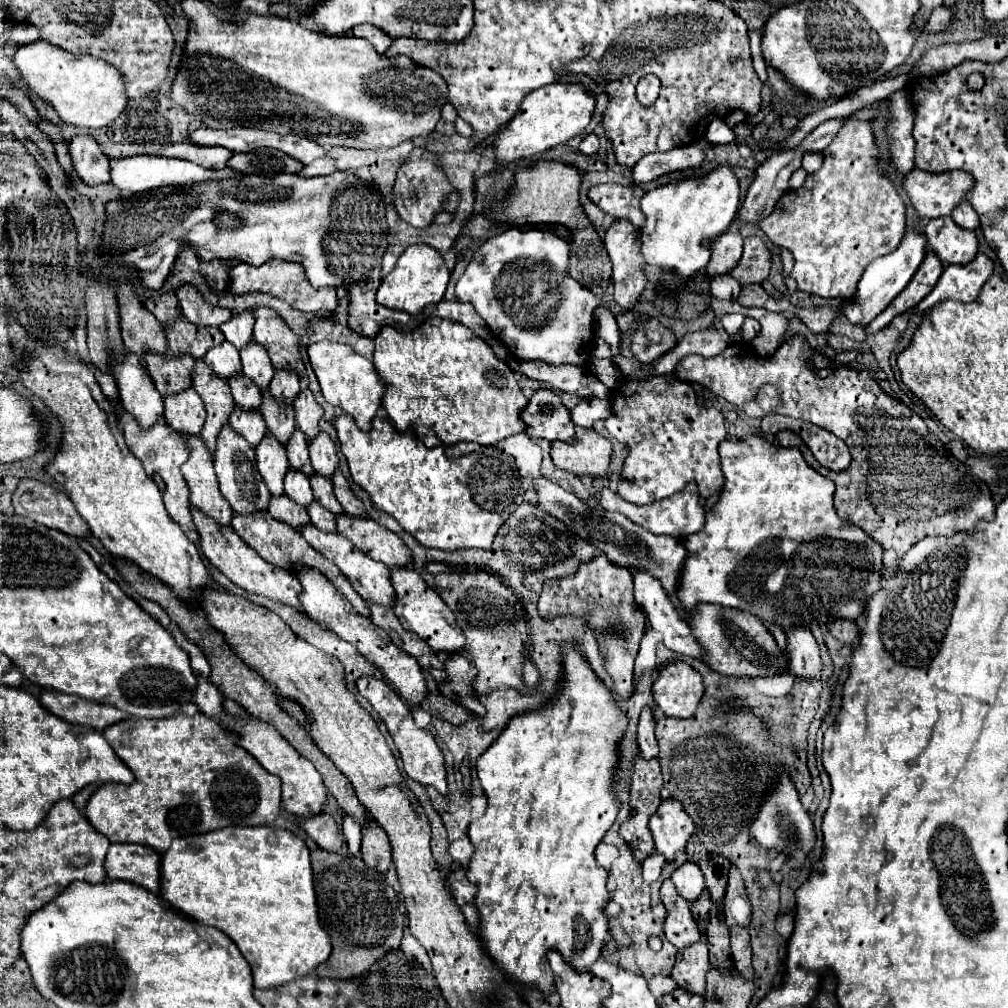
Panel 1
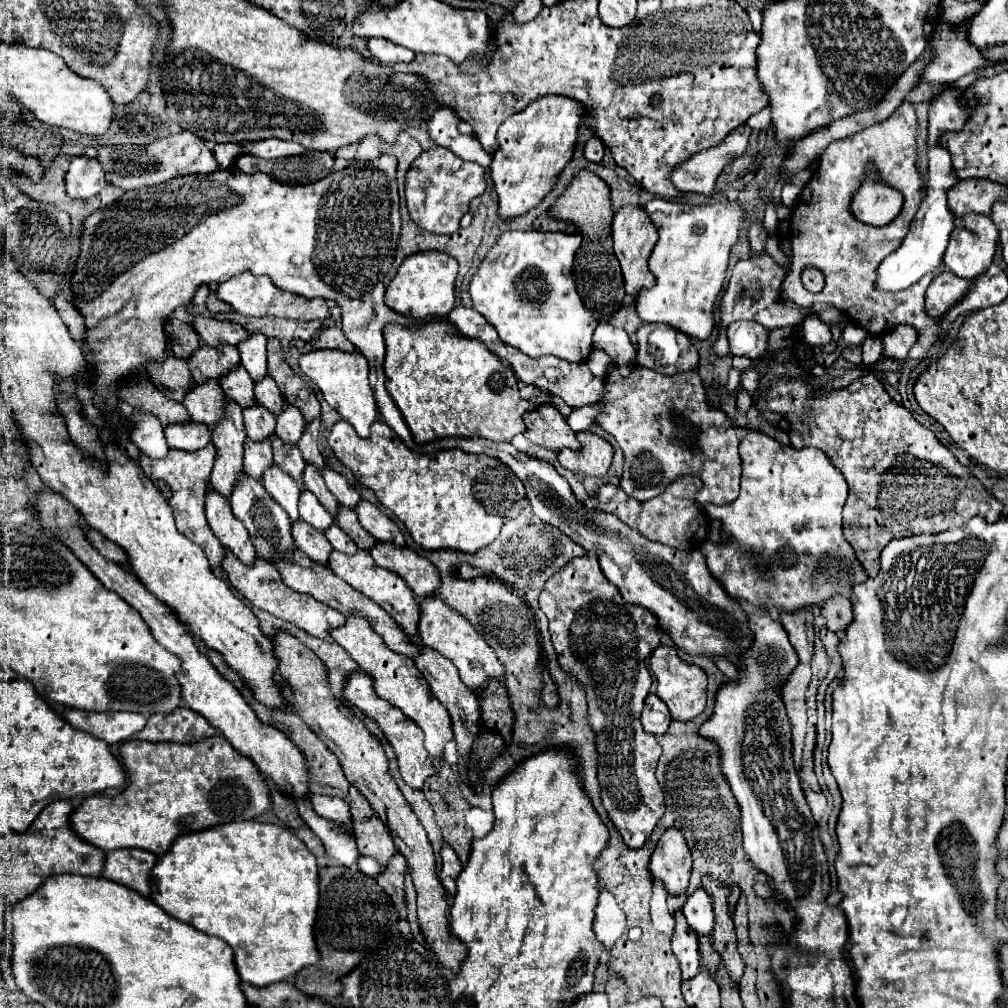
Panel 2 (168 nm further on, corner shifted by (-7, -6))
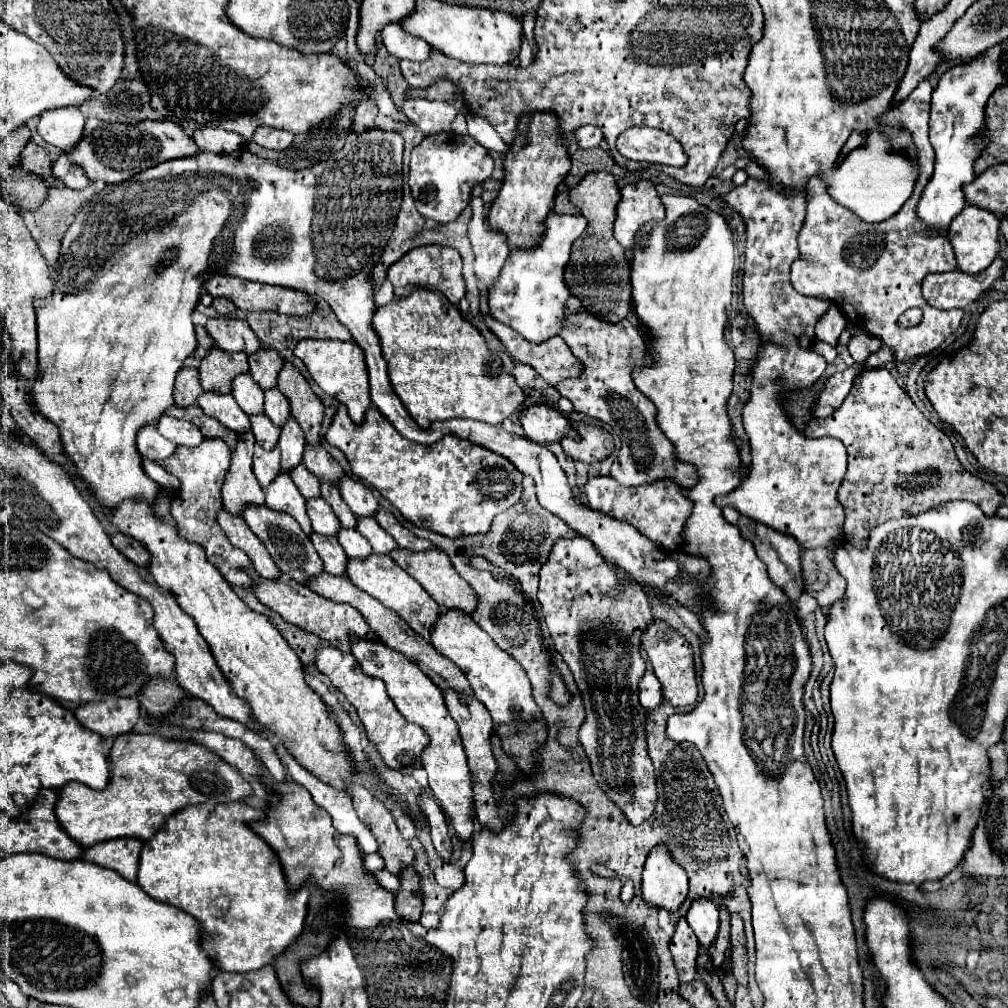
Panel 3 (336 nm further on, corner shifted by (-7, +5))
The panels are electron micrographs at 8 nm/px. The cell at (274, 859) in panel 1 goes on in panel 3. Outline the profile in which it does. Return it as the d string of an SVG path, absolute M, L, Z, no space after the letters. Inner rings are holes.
M244 802L218 804L212 810L188 806L176 812L154 838L144 842L140 854L140 888L154 900L172 904L198 918L204 928L204 950L214 958L218 968L226 972L252 972L272 964L284 948L298 940L308 912L308 884L302 884L296 892L290 890L276 852L250 828L250 822L256 820L264 820L264 812Z

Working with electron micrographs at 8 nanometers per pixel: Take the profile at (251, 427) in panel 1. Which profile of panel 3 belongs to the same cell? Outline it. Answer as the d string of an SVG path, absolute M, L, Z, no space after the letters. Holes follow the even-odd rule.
M254 444L254 474L262 488L266 488L274 476L280 472L280 448L276 446L272 452Z

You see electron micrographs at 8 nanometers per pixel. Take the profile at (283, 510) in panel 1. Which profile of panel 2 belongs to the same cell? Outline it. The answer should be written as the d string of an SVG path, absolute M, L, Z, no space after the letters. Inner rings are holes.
M304 521L292 523L292 531L294 531L292 535L296 539L296 547L304 555L308 555L318 565L328 565L332 545L328 543L328 539L324 535L320 535L320 531L316 531L314 527L308 527L308 523L304 523Z

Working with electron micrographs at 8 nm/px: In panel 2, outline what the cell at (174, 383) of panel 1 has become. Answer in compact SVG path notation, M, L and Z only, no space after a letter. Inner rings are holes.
M204 383L200 387L192 387L182 405L188 409L196 423L206 423L214 427L224 419L224 401L226 395L220 383Z

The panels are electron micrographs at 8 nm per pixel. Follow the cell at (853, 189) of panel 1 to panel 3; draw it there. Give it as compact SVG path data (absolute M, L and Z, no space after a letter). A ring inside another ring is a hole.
M922 80L918 84L918 88L914 88L912 94L904 102L900 102L896 108L890 108L888 112L884 112L884 116L880 116L880 124L888 124L888 126L910 132L912 140L916 144L918 180L916 180L912 196L904 204L904 208L900 208L900 212L896 216L892 216L890 220L884 220L880 224L866 224L854 212L848 212L848 208L840 208L840 204L834 204L832 196L828 196L828 186L824 184L824 180L820 176L812 176L812 180L808 180L808 184L806 184L806 196L808 196L806 220L798 234L798 248L800 248L802 260L796 260L792 264L792 272L790 272L790 282L796 292L800 292L804 296L814 296L814 298L824 296L824 298L836 302L852 326L868 332L872 336L878 336L884 344L888 344L894 350L896 360L906 360L906 358L914 358L914 356L932 352L958 328L958 324L962 320L962 310L932 308L926 304L926 300L922 296L922 280L928 274L956 270L956 258L954 258L954 252L952 252L952 246L948 240L948 231L928 230L916 218L916 204L918 204L920 192L924 190L924 186L928 184L928 180L934 172L934 150L928 142L928 112L926 112L926 104L930 106L930 92L932 92L930 82ZM908 308L920 308L924 312L924 318L918 326L902 330L902 328L898 328L896 322L898 322L898 316L902 312L906 312Z

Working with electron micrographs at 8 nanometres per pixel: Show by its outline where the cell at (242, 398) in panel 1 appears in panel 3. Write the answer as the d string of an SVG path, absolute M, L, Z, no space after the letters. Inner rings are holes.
M260 414L260 416L250 416L252 420L252 432L256 436L256 442L262 446L262 448L268 448L272 450L278 442L278 436L280 436L280 428L276 428L276 424L272 424L272 420L268 420L266 414Z

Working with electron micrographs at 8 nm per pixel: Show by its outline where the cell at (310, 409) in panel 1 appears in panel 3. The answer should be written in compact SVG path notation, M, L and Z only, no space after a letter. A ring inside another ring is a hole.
M306 444L306 448L304 448L304 464L322 482L336 484L344 476L344 470L340 468L340 464L320 444L316 444L316 446Z

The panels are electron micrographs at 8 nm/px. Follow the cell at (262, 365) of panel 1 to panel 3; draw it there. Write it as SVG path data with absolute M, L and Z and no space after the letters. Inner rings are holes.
M272 388L272 392L264 392L264 414L276 426L282 426L286 422L286 418L290 416L288 398L278 388Z

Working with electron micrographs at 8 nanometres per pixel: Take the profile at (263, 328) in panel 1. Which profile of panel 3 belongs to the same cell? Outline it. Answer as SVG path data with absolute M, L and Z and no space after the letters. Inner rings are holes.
M284 362L278 376L278 390L290 400L290 414L298 420L308 444L318 444L320 424L324 418L324 404L310 388L308 380L292 362Z

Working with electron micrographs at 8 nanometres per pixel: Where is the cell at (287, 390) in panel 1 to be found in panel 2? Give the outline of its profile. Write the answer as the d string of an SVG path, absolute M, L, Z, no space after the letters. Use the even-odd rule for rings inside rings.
M286 407L280 415L278 415L278 425L276 425L276 435L282 439L282 443L286 445L296 445L298 439L302 437L306 429L304 417L300 415L300 411L296 411L296 407Z

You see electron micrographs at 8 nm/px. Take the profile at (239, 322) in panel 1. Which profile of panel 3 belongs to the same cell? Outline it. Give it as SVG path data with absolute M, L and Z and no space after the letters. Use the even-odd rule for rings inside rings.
M260 348L256 356L248 356L250 374L262 390L276 386L276 376L282 368L282 360L274 348Z

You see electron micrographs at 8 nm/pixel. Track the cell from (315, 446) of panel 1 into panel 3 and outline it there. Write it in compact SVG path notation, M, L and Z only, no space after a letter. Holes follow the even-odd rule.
M344 478L344 480L340 480L338 490L354 514L372 516L378 510L378 500L374 498L372 490L364 482Z

